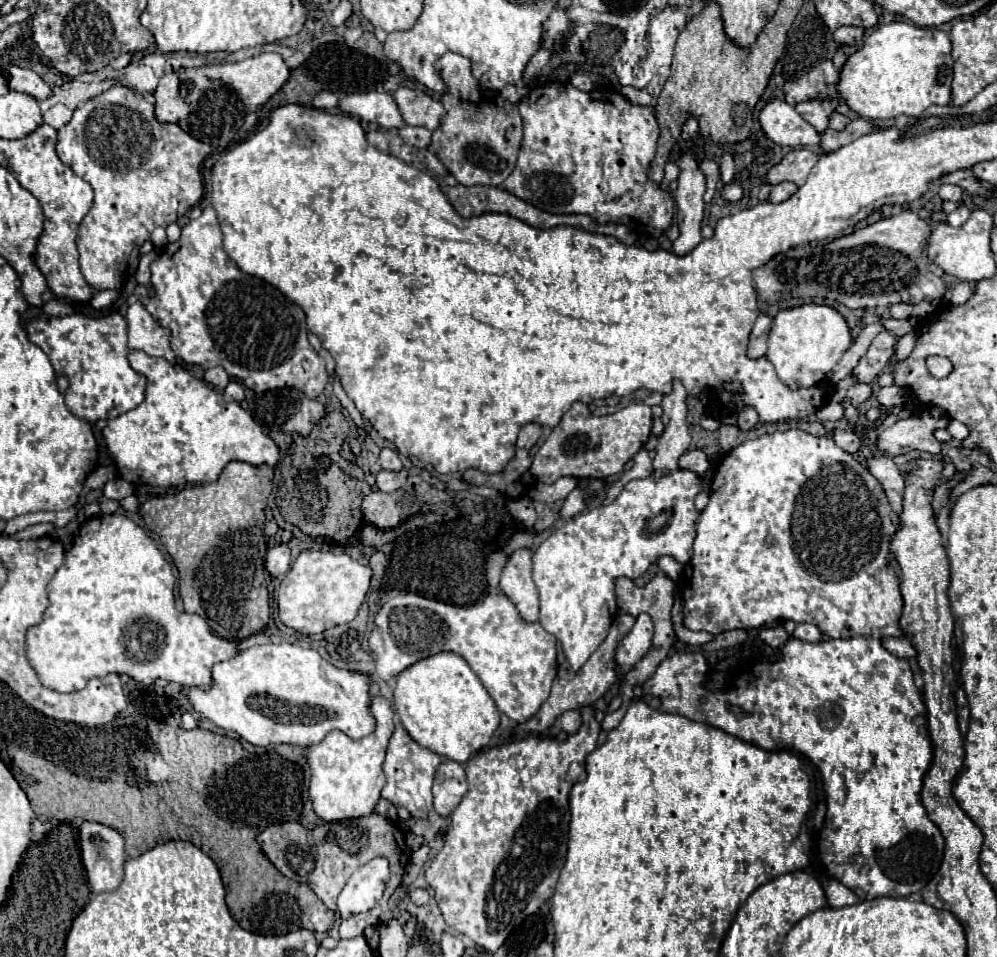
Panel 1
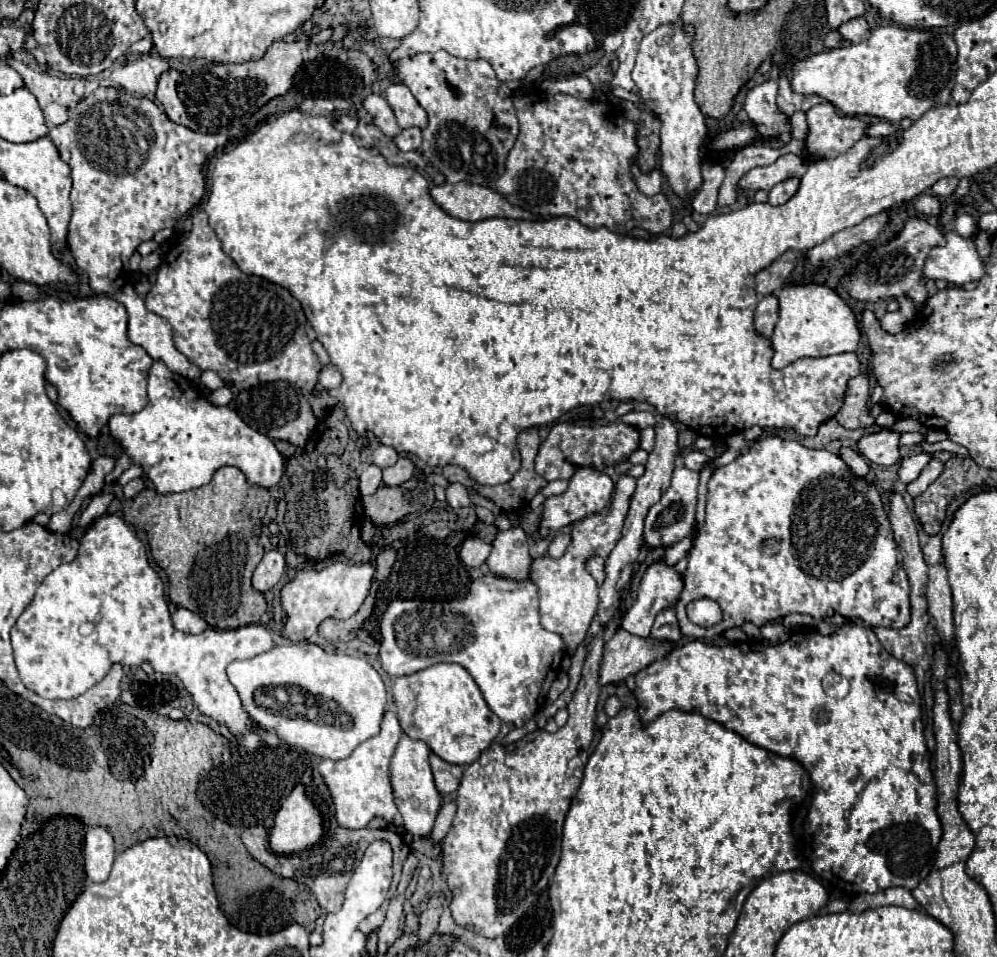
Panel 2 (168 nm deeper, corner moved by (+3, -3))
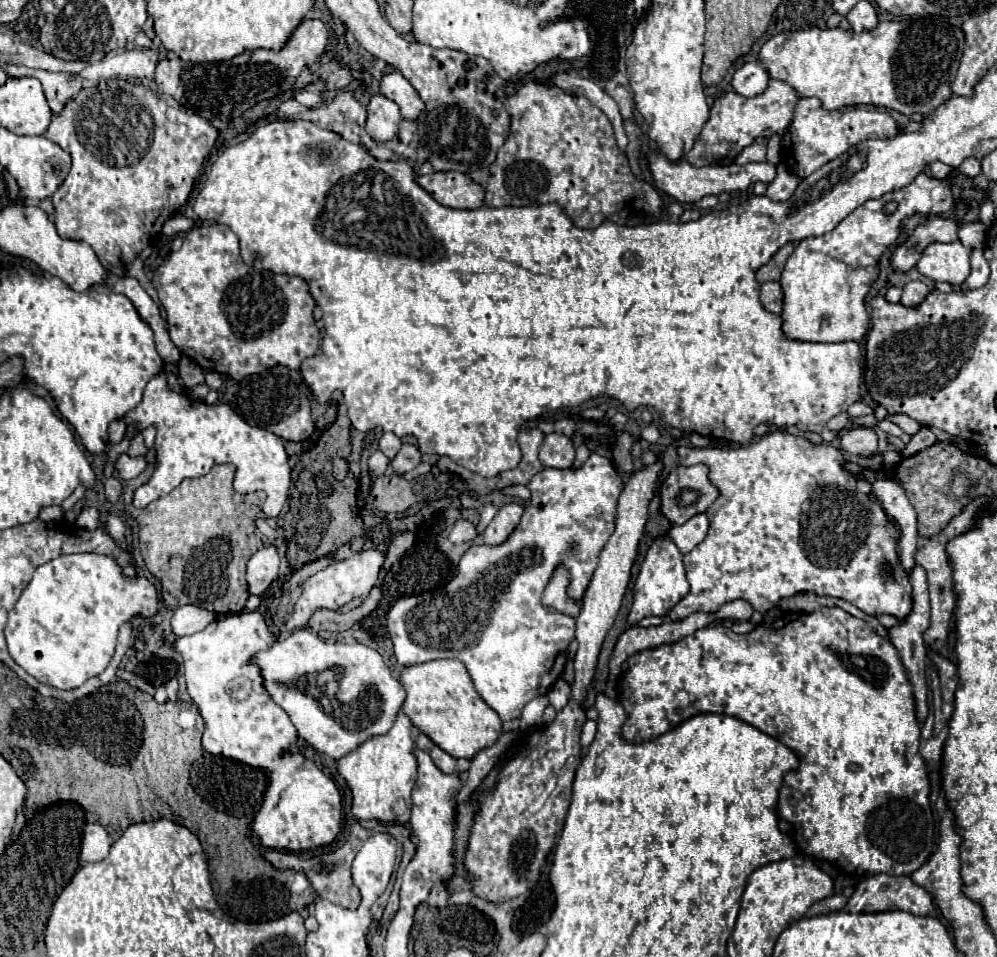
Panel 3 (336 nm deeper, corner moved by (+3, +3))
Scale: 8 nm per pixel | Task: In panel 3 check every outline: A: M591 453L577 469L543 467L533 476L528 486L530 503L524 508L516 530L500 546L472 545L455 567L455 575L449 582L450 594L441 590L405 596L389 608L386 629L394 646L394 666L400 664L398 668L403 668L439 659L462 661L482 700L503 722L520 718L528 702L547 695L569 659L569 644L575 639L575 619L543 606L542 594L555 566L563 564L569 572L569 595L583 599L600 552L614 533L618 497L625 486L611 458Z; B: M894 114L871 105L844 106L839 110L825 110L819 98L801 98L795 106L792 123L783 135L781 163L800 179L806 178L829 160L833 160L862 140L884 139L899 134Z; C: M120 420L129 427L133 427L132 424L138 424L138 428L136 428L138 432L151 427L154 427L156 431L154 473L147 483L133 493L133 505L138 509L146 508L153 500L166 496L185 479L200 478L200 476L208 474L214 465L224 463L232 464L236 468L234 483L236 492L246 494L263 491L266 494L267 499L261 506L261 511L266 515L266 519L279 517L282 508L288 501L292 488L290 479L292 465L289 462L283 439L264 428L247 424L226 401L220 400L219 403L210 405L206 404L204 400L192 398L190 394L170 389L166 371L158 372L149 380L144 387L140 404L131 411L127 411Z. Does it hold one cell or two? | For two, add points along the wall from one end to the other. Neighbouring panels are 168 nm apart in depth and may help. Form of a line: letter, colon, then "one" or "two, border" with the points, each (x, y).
A: one
B: one
C: one

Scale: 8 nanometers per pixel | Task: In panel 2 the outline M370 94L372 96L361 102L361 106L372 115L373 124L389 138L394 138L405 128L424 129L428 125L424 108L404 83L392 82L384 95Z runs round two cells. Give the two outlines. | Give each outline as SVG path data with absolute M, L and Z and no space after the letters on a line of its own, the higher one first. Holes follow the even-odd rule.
M394 81L386 88L386 101L392 107L396 121L400 128L418 127L424 129L428 125L427 114L418 104L408 86L404 83Z
M370 92L370 94L372 96L368 96L364 102L361 102L361 106L372 115L373 124L381 130L382 134L391 139L394 138L403 128L398 126L392 107L386 101L385 95L375 92Z

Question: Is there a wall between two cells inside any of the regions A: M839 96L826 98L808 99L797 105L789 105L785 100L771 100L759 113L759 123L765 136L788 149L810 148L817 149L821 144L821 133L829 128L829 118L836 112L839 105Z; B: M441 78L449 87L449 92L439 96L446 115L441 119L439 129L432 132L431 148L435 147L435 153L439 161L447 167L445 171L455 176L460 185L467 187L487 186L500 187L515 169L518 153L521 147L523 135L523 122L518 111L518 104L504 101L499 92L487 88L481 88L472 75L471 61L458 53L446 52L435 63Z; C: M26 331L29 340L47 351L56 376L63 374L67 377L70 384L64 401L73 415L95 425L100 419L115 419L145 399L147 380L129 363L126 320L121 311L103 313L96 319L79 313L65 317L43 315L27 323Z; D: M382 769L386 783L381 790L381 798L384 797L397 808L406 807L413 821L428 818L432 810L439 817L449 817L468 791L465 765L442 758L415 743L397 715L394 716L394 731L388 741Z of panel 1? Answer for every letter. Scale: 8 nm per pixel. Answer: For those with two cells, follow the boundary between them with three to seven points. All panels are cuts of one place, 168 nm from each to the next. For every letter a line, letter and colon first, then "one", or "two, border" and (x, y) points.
A: two, border (794, 106), (808, 122), (821, 132)
B: one
C: one
D: two, border (443, 758), (436, 767), (433, 777), (431, 788), (433, 809)

